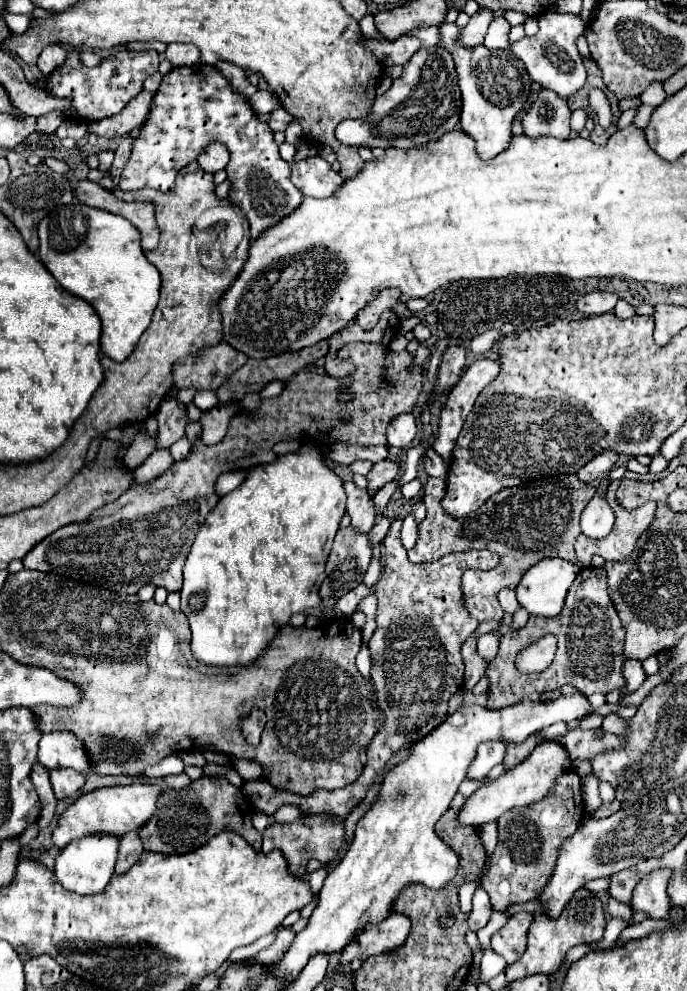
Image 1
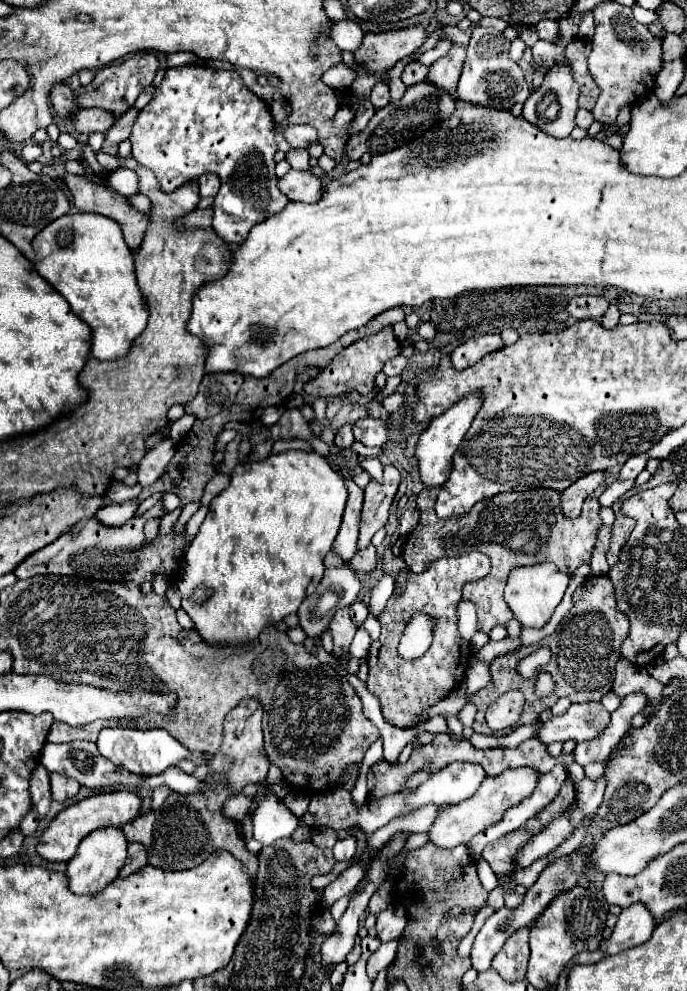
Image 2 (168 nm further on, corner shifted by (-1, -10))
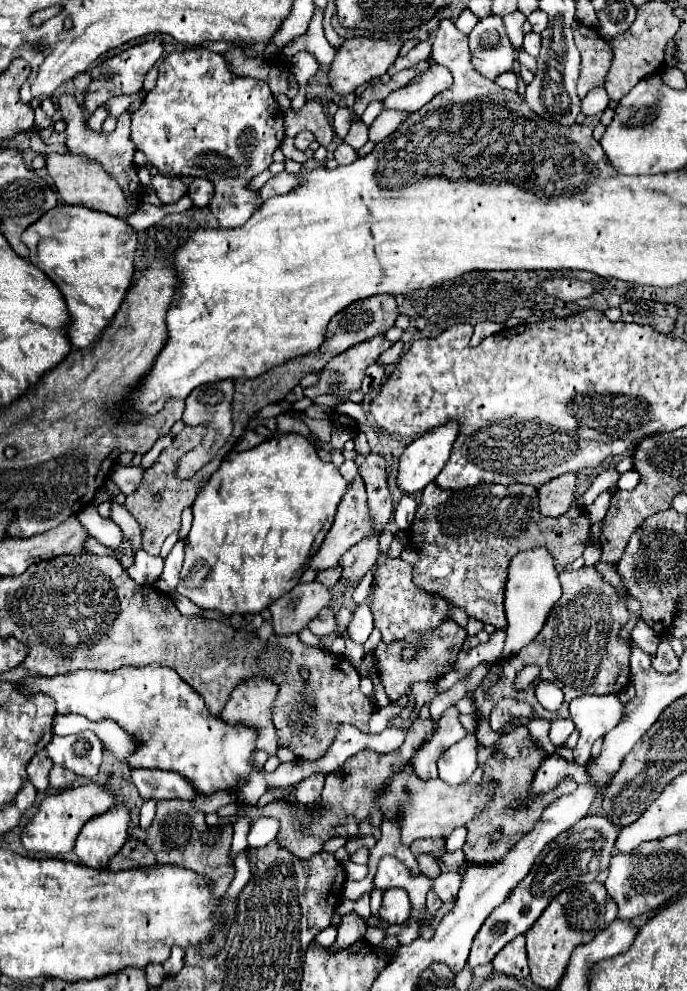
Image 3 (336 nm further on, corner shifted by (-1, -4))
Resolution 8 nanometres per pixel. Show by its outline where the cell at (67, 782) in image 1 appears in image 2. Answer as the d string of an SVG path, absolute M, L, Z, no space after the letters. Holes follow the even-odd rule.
M51 773L51 795L55 801L67 801L67 799L75 797L79 787L81 785L75 779L69 779L59 773Z

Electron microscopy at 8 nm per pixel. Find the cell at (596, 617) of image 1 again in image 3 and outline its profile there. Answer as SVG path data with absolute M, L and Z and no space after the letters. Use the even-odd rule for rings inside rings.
M581 567L581 569L567 569L559 573L559 581L563 585L563 595L557 601L557 605L551 609L551 615L545 621L545 627L541 633L531 641L531 645L523 647L515 657L511 659L501 659L493 663L485 675L485 679L479 683L475 689L475 703L483 715L483 723L477 729L477 741L479 743L489 743L485 739L485 731L489 731L487 717L491 713L491 707L501 699L501 697L517 697L521 701L537 701L535 693L531 689L525 691L515 691L513 683L517 673L533 663L541 669L541 679L549 679L555 683L563 693L565 701L563 707L555 713L543 709L541 705L533 705L533 717L543 717L543 719L557 719L557 717L569 717L569 701L581 695L607 695L607 693L619 693L627 683L629 683L629 643L619 641L617 633L619 629L629 621L629 613L623 607L623 603L617 597L615 587L611 587L595 567Z

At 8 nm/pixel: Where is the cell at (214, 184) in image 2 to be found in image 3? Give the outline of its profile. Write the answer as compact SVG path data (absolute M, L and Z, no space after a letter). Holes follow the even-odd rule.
M197 177L189 183L189 197L197 207L205 207L213 197L213 185L205 177Z

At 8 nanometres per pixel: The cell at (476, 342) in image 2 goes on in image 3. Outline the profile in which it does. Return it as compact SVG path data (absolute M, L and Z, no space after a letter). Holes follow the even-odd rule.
M491 321L477 323L477 325L475 325L475 333L473 333L473 337L471 337L471 345L477 347L485 337L495 335L495 333L501 331L501 329L503 329L503 325L499 325L499 323L491 323Z

